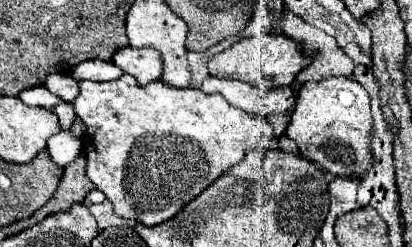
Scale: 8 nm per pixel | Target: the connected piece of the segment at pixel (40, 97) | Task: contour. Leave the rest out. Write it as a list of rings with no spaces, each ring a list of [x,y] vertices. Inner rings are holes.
[[[33,87],[23,91],[23,95],[19,95],[19,99],[27,105],[35,105],[35,107],[43,107],[43,109],[53,109],[55,105],[63,103],[63,99],[59,99],[57,95],[49,93],[45,87]]]

